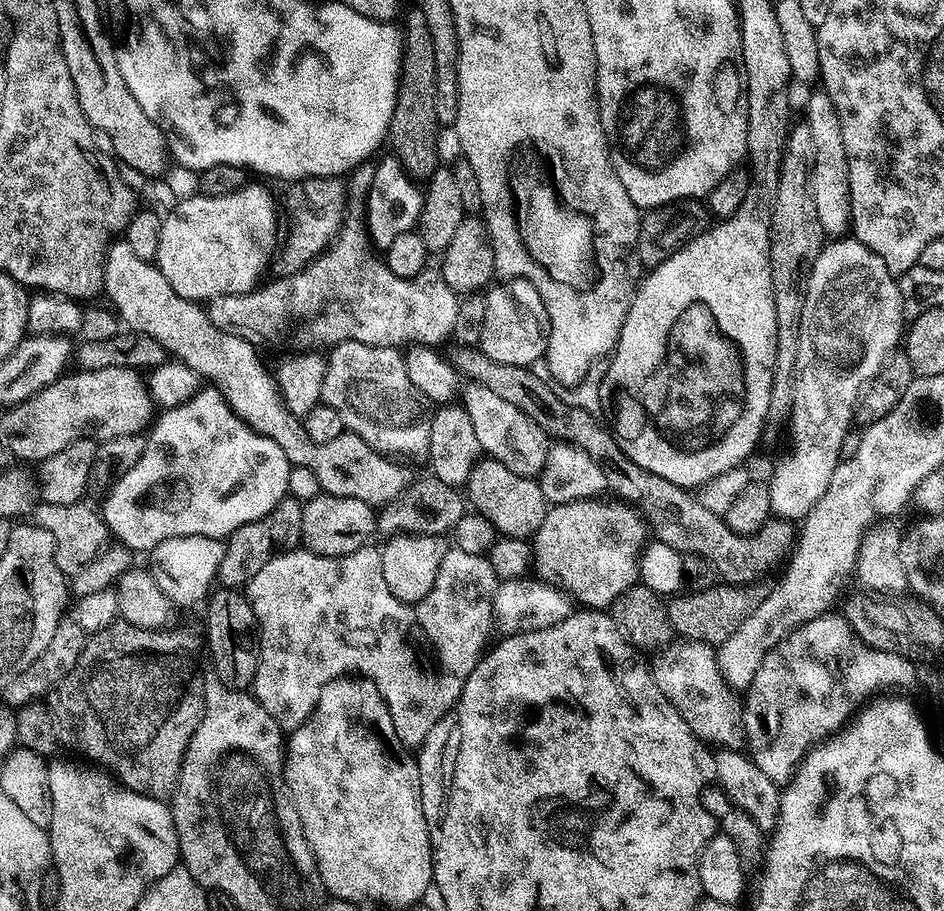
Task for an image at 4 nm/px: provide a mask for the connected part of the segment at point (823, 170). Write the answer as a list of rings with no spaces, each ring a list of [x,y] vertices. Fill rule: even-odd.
[[[817,90],[804,108],[803,119],[810,126],[814,141],[814,162],[812,163],[812,193],[814,206],[818,206],[818,222],[822,222],[825,237],[840,238],[849,231],[852,222],[850,210],[850,166],[846,146],[842,146],[842,122],[834,102],[830,102],[827,92]]]

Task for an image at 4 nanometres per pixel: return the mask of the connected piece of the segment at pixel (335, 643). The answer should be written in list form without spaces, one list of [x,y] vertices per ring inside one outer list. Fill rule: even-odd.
[[[365,546],[345,556],[319,556],[316,552],[307,550],[282,552],[274,558],[270,558],[270,562],[266,562],[266,566],[262,566],[262,570],[258,570],[258,574],[254,574],[252,581],[246,585],[248,604],[256,615],[255,627],[258,629],[260,637],[260,661],[256,676],[252,679],[250,692],[262,706],[262,710],[266,710],[266,714],[270,714],[270,718],[274,718],[274,722],[278,722],[280,731],[285,734],[292,733],[298,726],[302,726],[302,722],[306,722],[306,718],[310,718],[322,690],[331,680],[349,674],[359,674],[365,680],[374,681],[378,686],[378,690],[390,710],[400,740],[406,746],[419,746],[429,739],[428,735],[435,730],[436,723],[447,712],[449,715],[459,703],[462,690],[466,686],[474,666],[480,661],[481,655],[485,651],[486,645],[484,643],[487,642],[488,635],[494,632],[492,603],[498,578],[494,574],[494,566],[490,566],[487,555],[468,554],[455,546],[449,547],[446,558],[442,558],[442,566],[438,570],[438,578],[436,579],[436,588],[432,593],[421,600],[419,604],[403,604],[401,600],[394,598],[394,594],[390,594],[390,586],[386,586],[386,578],[382,578],[380,548],[372,547]]]

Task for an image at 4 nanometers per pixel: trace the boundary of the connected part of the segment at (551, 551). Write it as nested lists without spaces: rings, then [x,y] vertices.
[[[591,498],[551,505],[546,518],[542,518],[542,526],[538,526],[536,535],[530,540],[531,546],[538,546],[538,556],[540,560],[544,560],[544,570],[552,570],[552,576],[558,574],[564,584],[572,584],[564,595],[588,610],[611,609],[615,600],[637,583],[640,554],[646,543],[645,521],[633,505],[627,502],[603,504],[602,500]]]

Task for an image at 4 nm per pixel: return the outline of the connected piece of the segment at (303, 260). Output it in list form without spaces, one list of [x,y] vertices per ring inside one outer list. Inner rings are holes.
[[[307,176],[305,180],[298,180],[287,185],[288,193],[282,196],[282,208],[288,211],[288,241],[283,241],[282,247],[278,252],[278,264],[282,269],[283,275],[289,276],[300,269],[305,268],[311,260],[316,259],[325,248],[331,245],[332,241],[340,234],[344,226],[344,217],[348,207],[349,185],[344,185],[345,181],[339,176]]]

